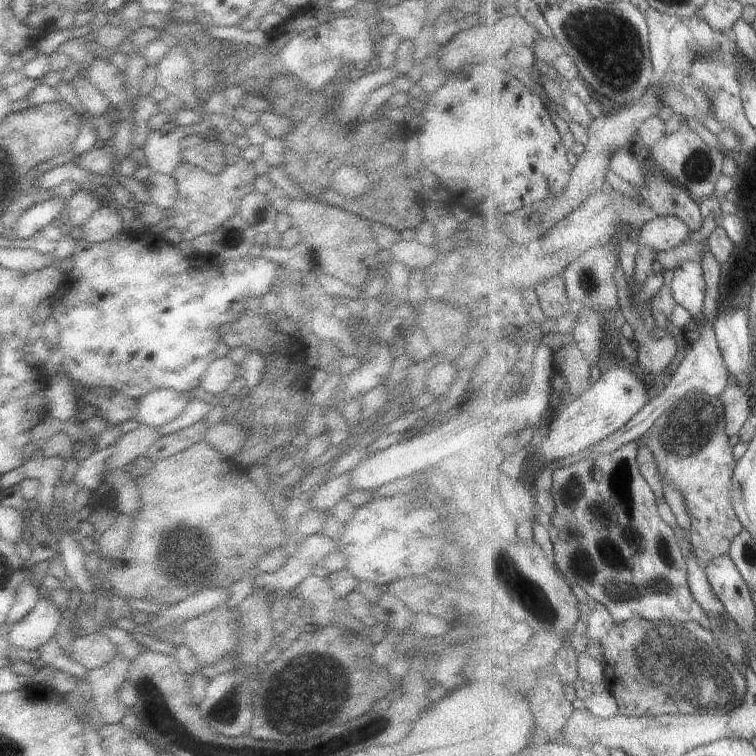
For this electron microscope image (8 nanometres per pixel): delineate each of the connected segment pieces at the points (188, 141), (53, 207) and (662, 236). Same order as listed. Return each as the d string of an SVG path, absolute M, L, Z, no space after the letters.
M195 134L186 135L180 143L181 155L187 164L193 164L193 166L217 176L225 166L223 145L217 139L208 140L206 137Z
M51 198L43 204L31 206L21 214L13 228L17 239L32 238L52 221L59 220L65 214L65 206L67 206L67 200L61 200L61 198L55 198L55 200Z
M659 216L641 228L638 243L651 246L657 251L678 248L691 236L691 228L677 216Z

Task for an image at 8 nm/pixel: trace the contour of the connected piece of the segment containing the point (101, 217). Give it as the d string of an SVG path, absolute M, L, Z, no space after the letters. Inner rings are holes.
M100 207L85 222L82 231L82 240L99 243L110 240L113 236L117 236L117 234L124 231L124 228L123 222L121 222L121 216L115 210L108 207Z

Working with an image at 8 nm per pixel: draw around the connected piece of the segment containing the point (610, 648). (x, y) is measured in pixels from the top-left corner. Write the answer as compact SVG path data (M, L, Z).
M640 616L617 622L601 640L608 687L616 698L621 715L694 715L733 712L745 698L748 680L745 669L731 664L731 656L720 646L711 628L698 622L671 619L649 620Z

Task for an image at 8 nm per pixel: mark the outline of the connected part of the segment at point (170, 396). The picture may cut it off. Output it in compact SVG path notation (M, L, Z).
M155 390L153 394L151 394L151 392L145 392L143 396L139 396L134 402L135 420L138 423L155 426L155 428L167 424L167 422L171 422L173 418L179 416L193 397L196 397L193 396L192 393L193 392L175 392L175 390Z

